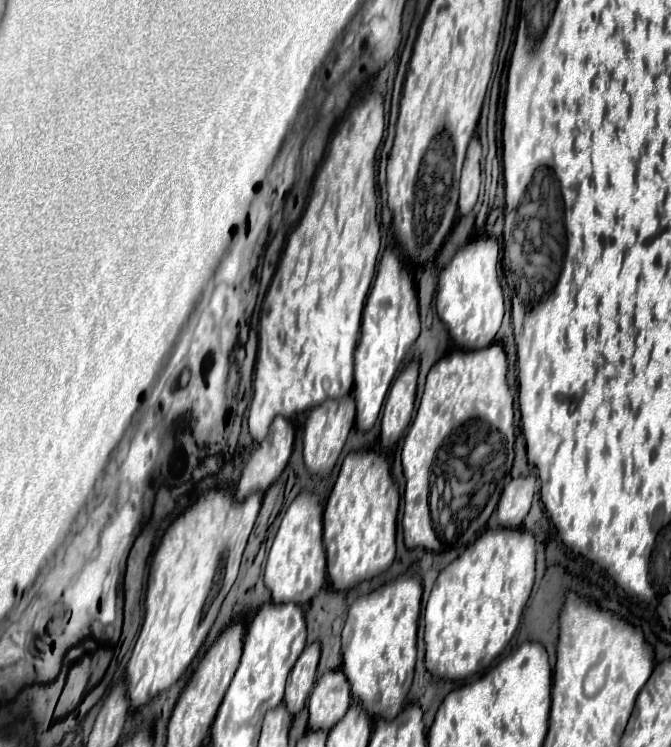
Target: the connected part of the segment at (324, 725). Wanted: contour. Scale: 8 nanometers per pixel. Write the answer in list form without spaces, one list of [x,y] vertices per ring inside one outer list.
[[[340,669],[324,673],[310,693],[310,729],[330,731],[350,707],[350,685]]]

